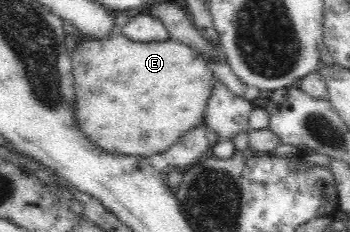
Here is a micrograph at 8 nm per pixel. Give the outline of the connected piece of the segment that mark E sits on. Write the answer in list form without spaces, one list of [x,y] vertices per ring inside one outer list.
[[[117,31],[103,43],[78,41],[71,62],[76,95],[74,116],[80,131],[104,151],[125,156],[162,156],[173,143],[204,121],[207,102],[217,85],[207,58],[170,38],[161,42],[135,42]]]

